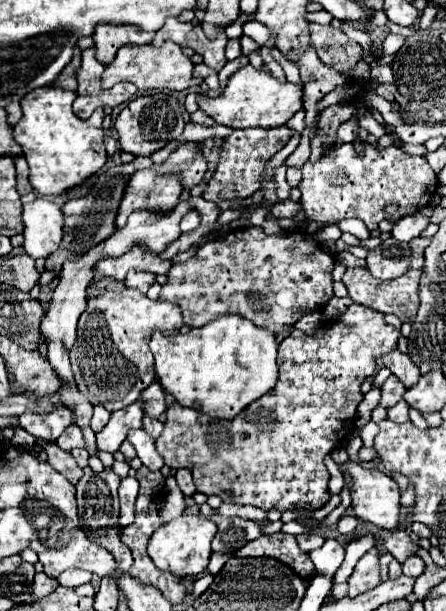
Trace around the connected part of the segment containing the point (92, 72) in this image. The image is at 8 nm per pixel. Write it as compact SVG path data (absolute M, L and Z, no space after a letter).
M95 48L83 50L81 66L77 70L77 100L73 104L73 112L87 120L95 108L115 108L123 102L129 102L137 88L133 84L117 84L111 90L101 90L101 74L105 66L97 62Z

